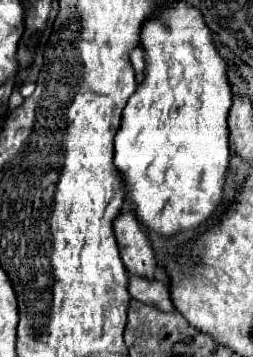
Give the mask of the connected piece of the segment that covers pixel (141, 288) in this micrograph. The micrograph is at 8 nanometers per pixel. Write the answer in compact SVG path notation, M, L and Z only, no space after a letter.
M130 275L128 291L134 299L142 301L144 305L156 307L160 311L176 311L166 283L162 283L158 279L146 279L146 277L138 277L138 275Z

